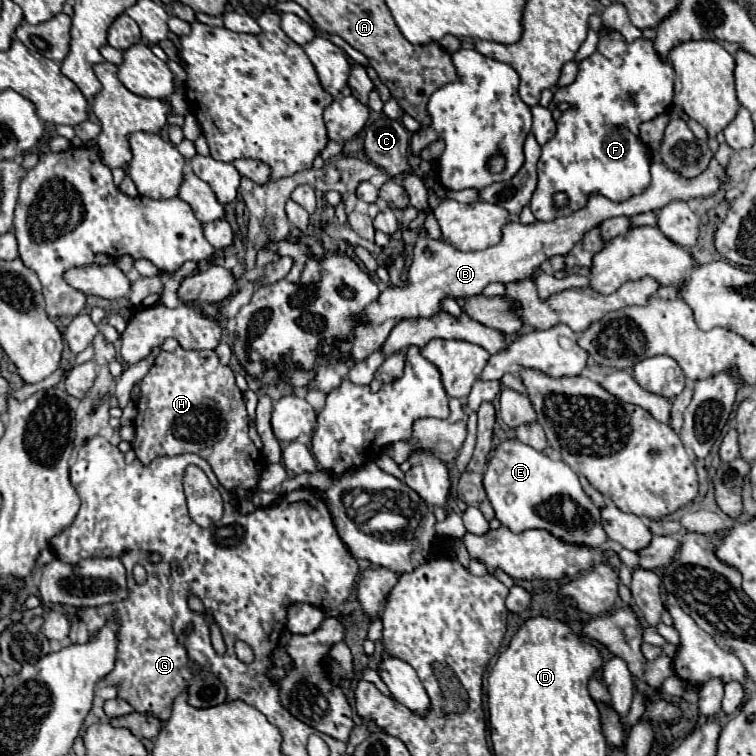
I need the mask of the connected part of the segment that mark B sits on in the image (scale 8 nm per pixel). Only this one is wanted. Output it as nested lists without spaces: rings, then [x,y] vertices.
[[[712,158],[710,166],[696,176],[696,180],[680,180],[674,172],[668,172],[664,164],[652,164],[652,184],[648,190],[644,190],[640,196],[632,196],[626,202],[612,202],[604,196],[592,196],[588,204],[570,216],[556,218],[552,222],[534,222],[530,226],[524,226],[520,222],[508,222],[502,228],[502,240],[494,246],[488,246],[484,250],[474,252],[456,252],[452,246],[444,240],[434,240],[428,236],[426,228],[418,228],[416,244],[414,244],[414,258],[408,268],[408,280],[406,286],[386,286],[380,296],[368,304],[360,316],[354,316],[356,324],[352,330],[352,338],[336,340],[334,344],[320,342],[318,352],[326,356],[330,362],[334,362],[332,352],[336,350],[340,356],[340,362],[346,360],[366,360],[374,350],[380,350],[384,340],[388,338],[388,332],[406,318],[432,318],[442,310],[442,302],[446,298],[454,300],[466,300],[472,296],[478,296],[490,282],[516,282],[530,278],[534,270],[548,258],[556,254],[568,254],[582,236],[598,226],[606,218],[614,216],[636,216],[650,210],[660,210],[664,204],[672,200],[688,200],[694,196],[712,196],[718,192],[720,182],[724,178],[724,170],[718,166],[716,158]]]

